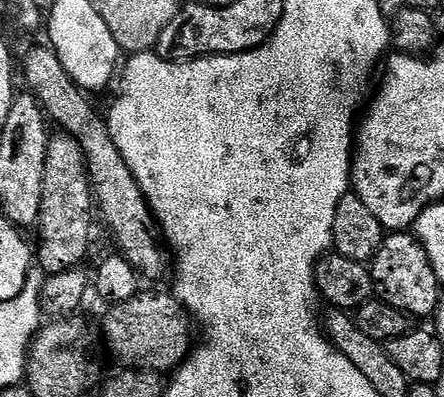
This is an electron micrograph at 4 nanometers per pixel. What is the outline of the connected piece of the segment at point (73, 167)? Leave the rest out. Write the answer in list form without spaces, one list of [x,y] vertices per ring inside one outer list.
[[[68,133],[54,134],[49,140],[47,149],[47,169],[45,170],[45,188],[43,189],[43,201],[41,202],[41,214],[39,216],[39,228],[41,227],[41,251],[39,247],[39,263],[46,267],[49,273],[69,273],[72,267],[74,269],[82,266],[81,261],[89,251],[89,234],[93,231],[93,215],[95,219],[95,196],[93,194],[93,184],[89,182],[89,166],[85,164],[85,154],[79,145],[79,141],[73,135]]]

